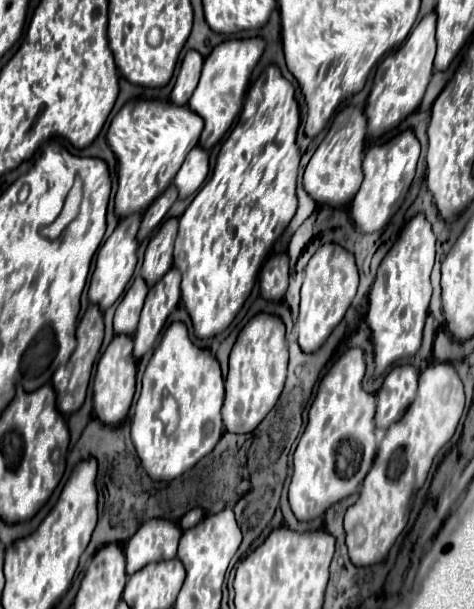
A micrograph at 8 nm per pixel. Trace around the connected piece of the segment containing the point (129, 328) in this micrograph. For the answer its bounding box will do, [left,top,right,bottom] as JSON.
[115,278,147,336]

